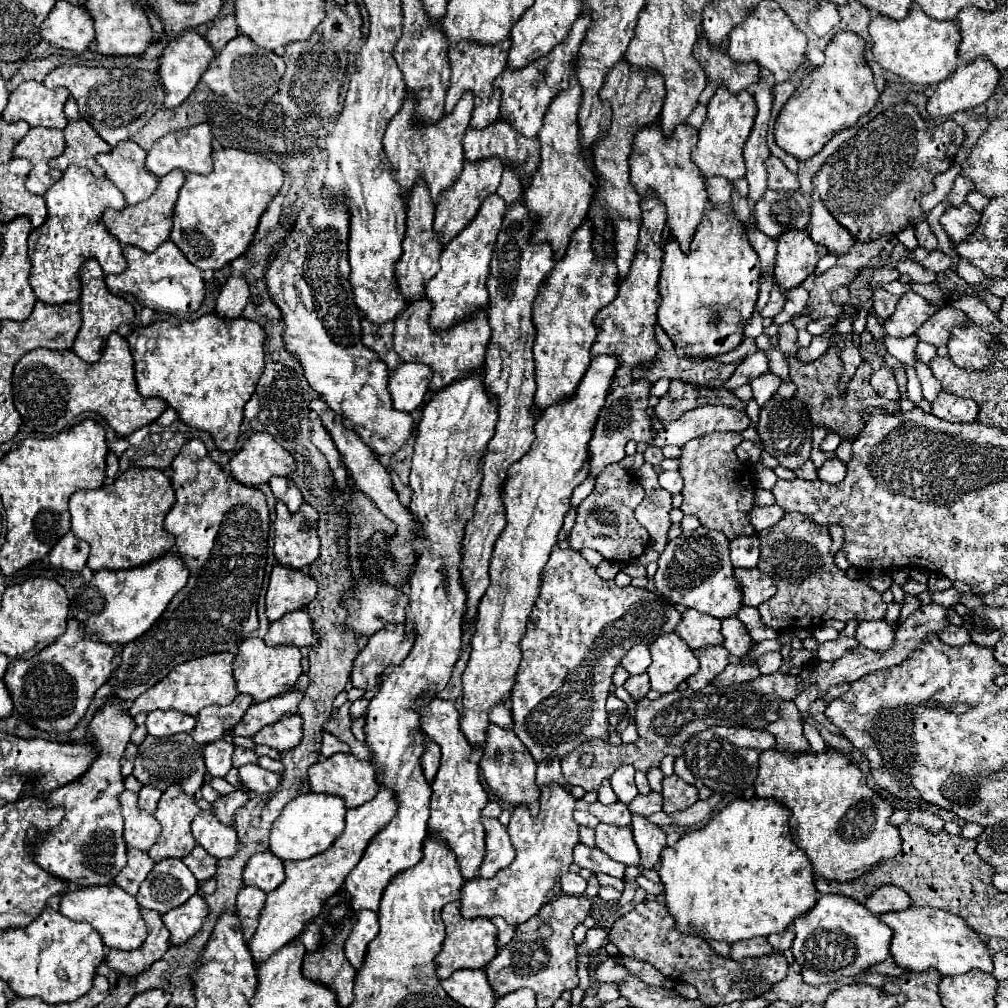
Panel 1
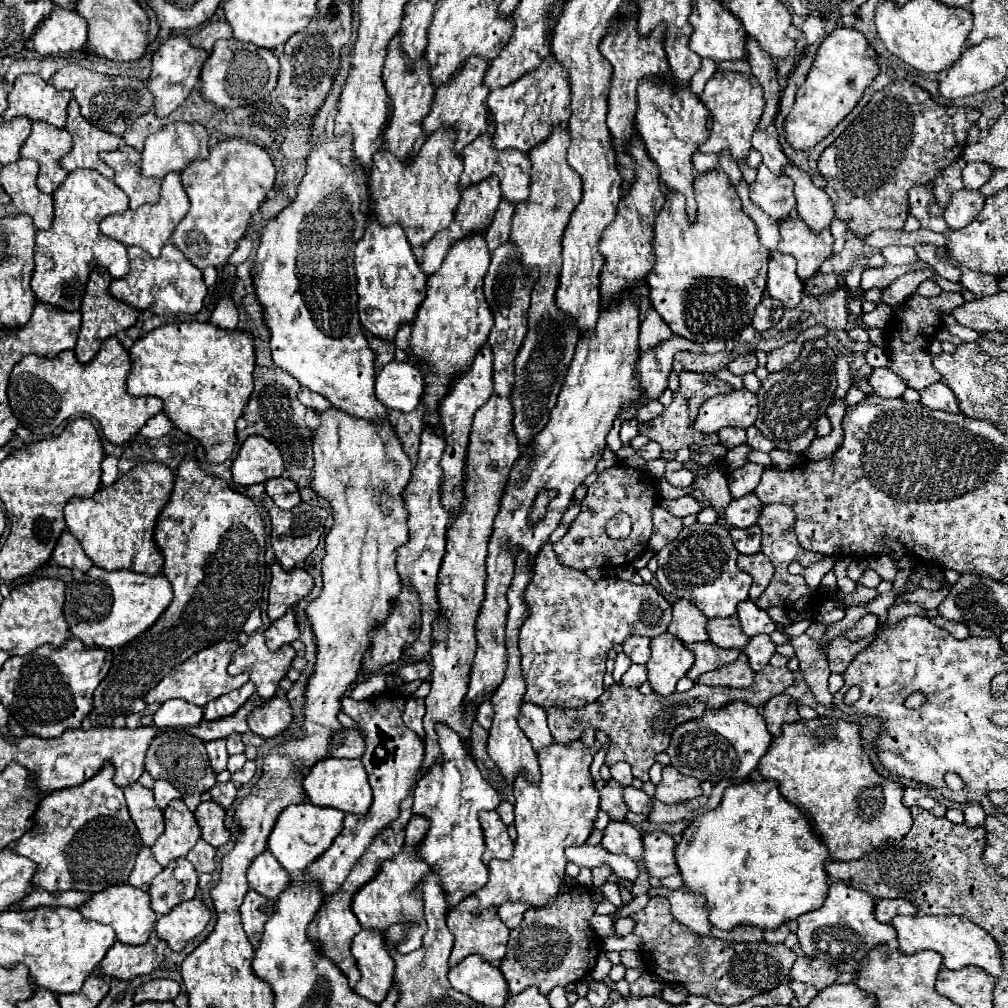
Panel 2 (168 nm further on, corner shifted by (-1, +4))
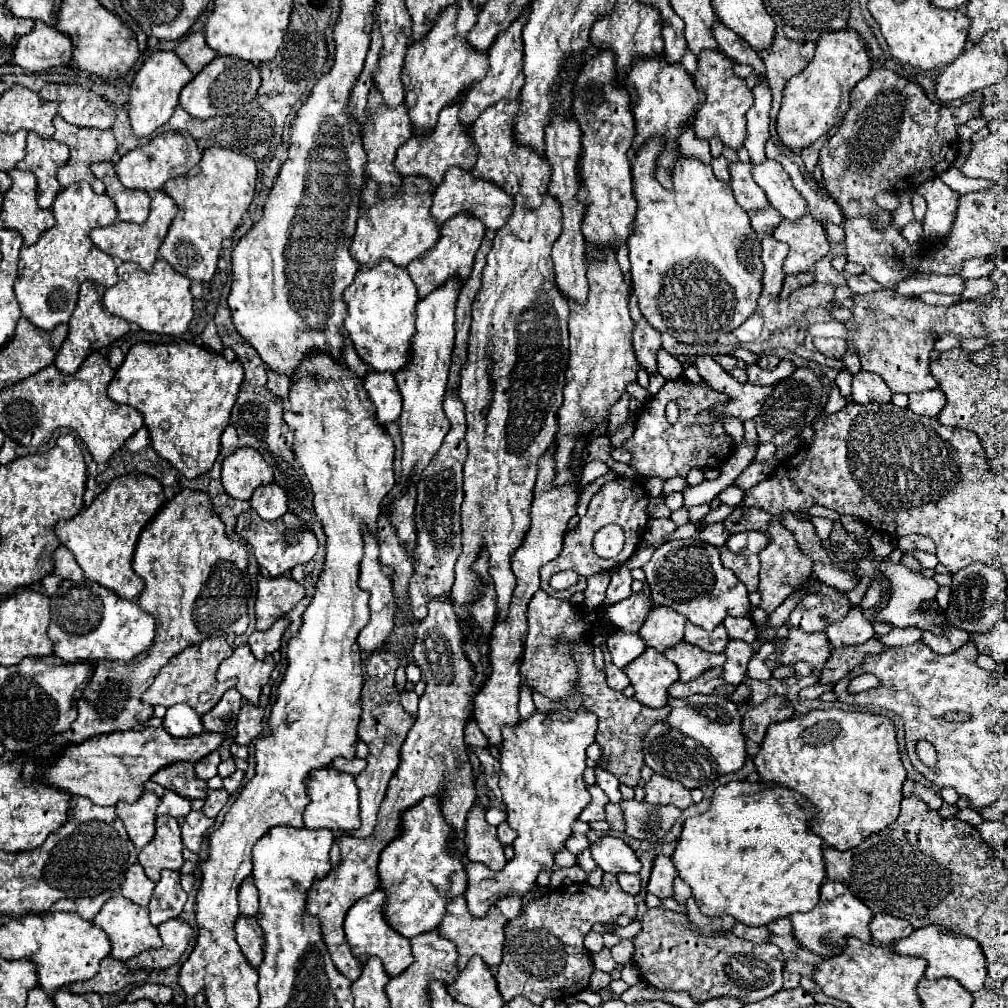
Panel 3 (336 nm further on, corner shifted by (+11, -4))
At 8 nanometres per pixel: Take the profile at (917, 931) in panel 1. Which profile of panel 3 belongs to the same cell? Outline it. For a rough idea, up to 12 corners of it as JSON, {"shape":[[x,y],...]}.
{"shape":[[924,926],[894,944],[928,960],[926,978],[984,986],[986,958],[968,936]]}

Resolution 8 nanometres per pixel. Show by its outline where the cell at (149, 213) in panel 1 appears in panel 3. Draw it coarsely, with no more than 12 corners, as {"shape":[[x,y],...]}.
{"shape":[[164,192],[144,224],[114,222],[92,242],[122,262],[152,270],[176,216]]}

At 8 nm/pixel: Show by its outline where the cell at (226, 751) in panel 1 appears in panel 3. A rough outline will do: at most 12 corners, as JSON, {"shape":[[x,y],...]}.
{"shape":[[218,750],[194,764],[200,780],[218,774]]}

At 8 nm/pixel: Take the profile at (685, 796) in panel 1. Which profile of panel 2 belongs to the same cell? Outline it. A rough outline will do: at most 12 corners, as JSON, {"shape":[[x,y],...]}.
{"shape":[[664,766],[654,798],[666,804],[702,796],[700,780]]}

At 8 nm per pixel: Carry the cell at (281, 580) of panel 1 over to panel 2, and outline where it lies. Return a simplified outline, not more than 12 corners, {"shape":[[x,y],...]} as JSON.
{"shape":[[272,564],[268,616],[278,620],[306,598],[314,578]]}

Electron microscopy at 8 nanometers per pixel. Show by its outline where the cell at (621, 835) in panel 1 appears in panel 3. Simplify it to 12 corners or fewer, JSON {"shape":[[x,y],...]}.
{"shape":[[602,836],[590,848],[604,872],[638,874],[634,850],[620,838]]}

